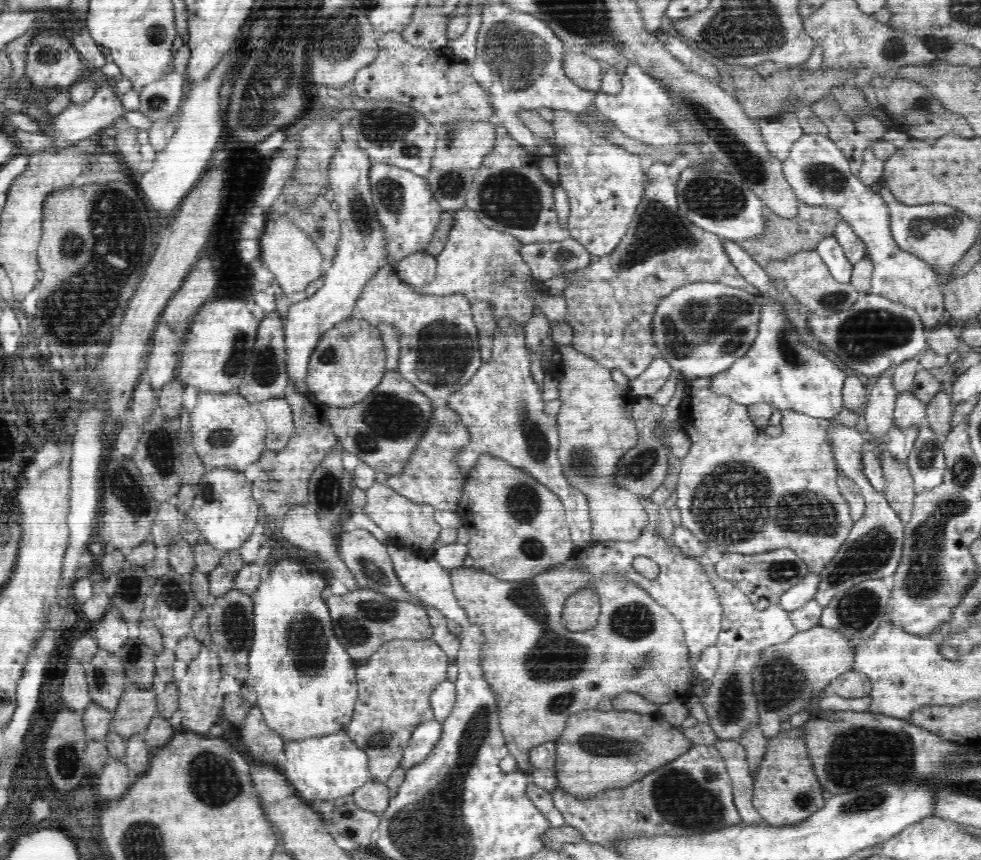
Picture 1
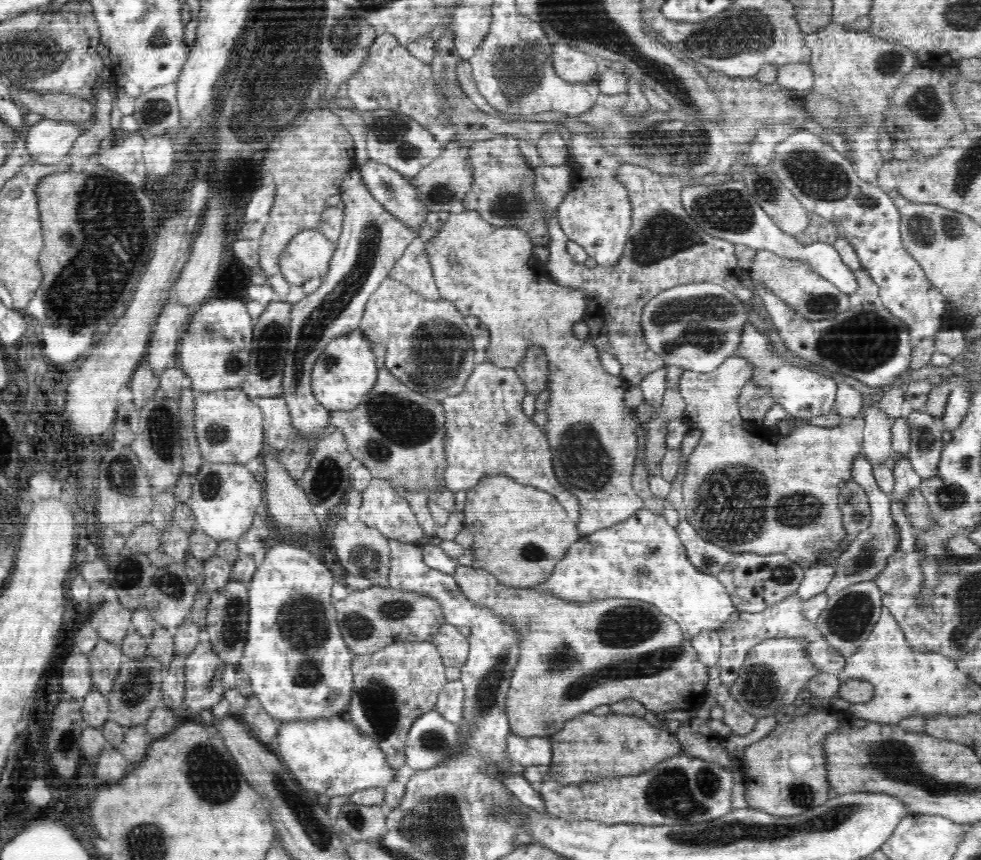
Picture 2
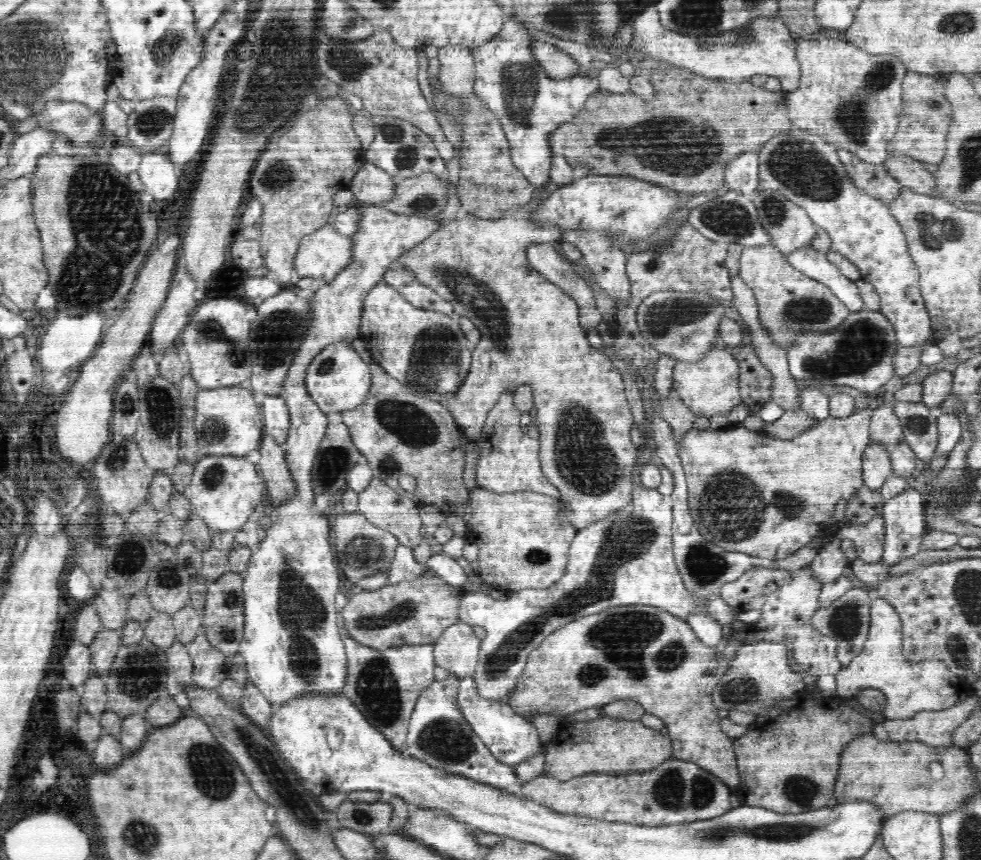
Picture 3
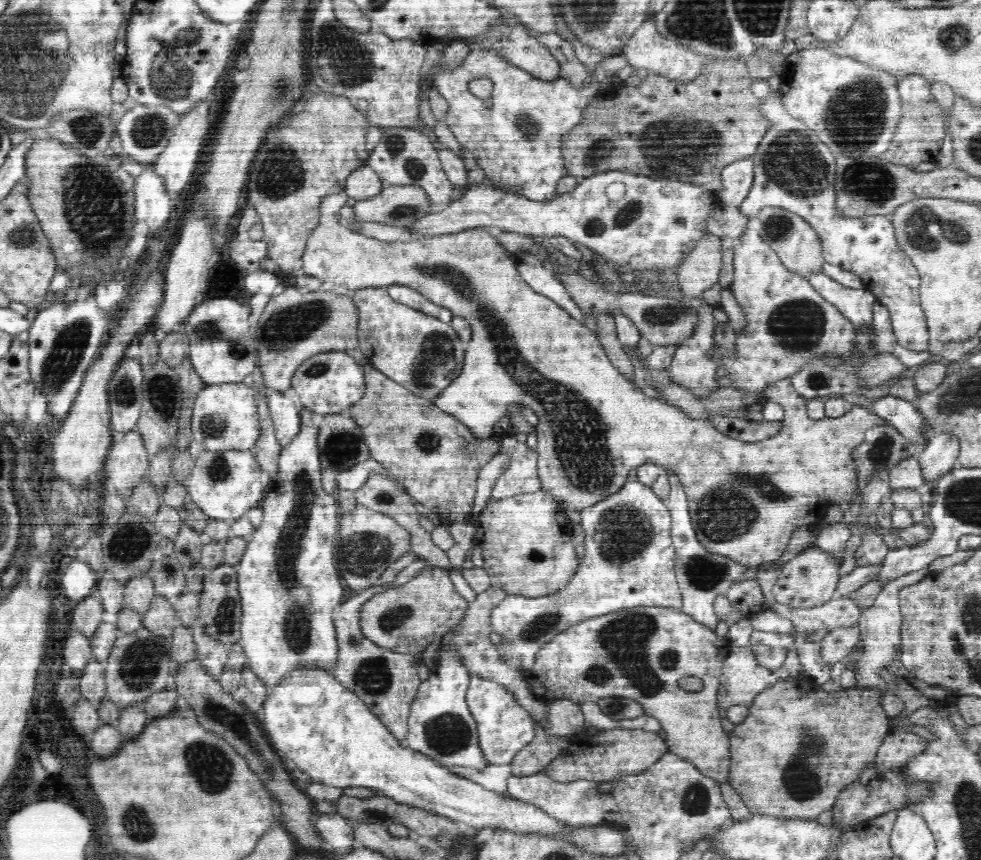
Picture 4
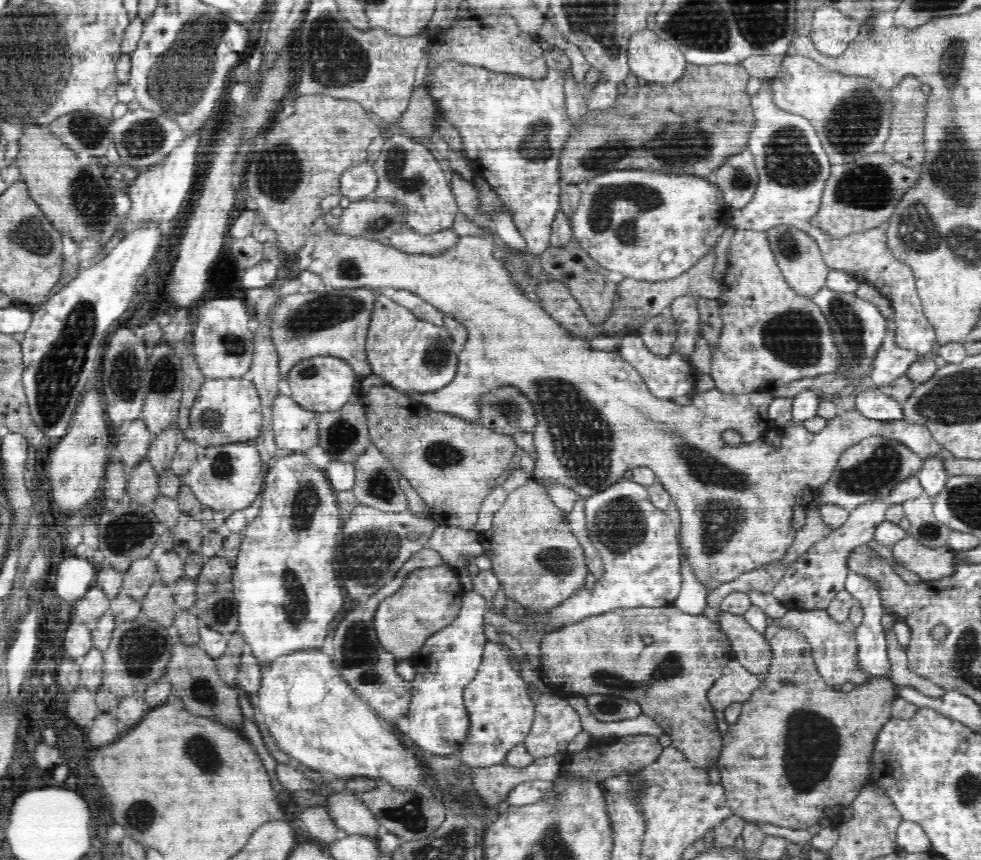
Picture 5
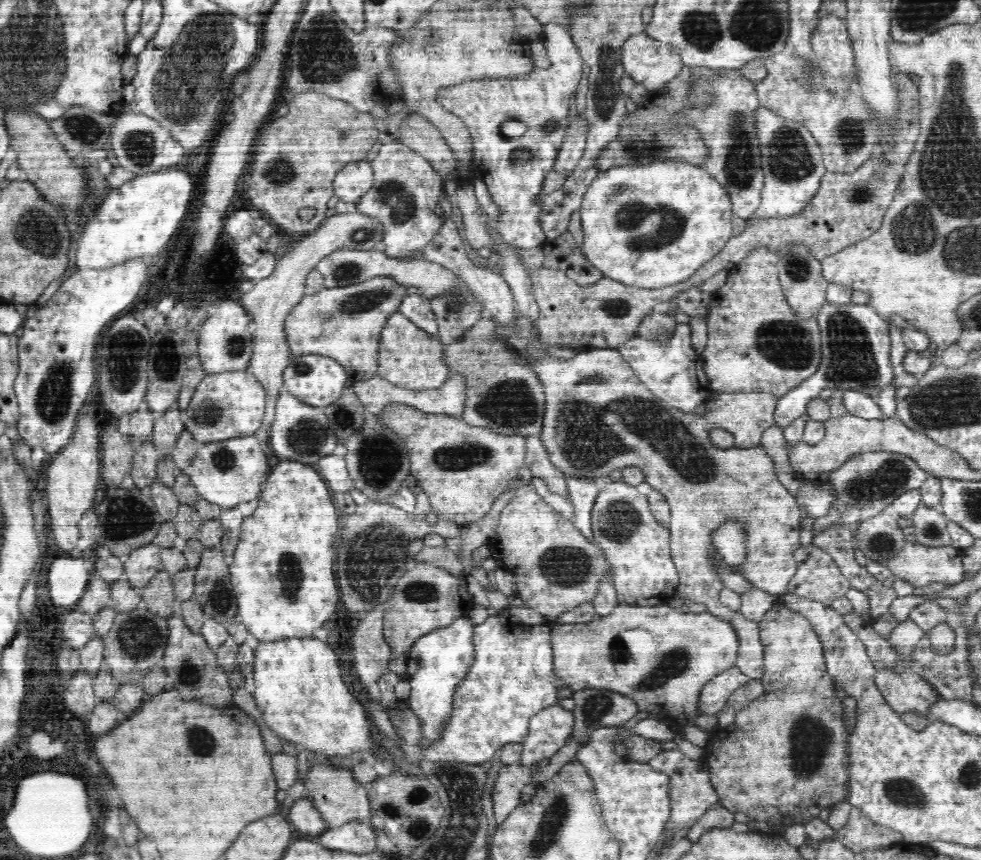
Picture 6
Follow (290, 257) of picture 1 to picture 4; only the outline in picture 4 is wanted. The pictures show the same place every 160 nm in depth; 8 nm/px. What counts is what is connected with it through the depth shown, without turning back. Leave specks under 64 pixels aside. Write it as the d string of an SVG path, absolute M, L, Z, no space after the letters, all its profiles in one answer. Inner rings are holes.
M345 190L338 194L328 194L320 201L320 216L318 218L318 225L311 235L307 238L305 250L302 255L303 270L305 275L315 277L320 283L329 282L333 285L342 285L350 290L358 290L360 288L378 288L387 287L392 284L408 285L410 288L416 289L420 294L427 297L434 304L448 308L456 316L464 317L472 327L471 340L465 350L464 364L460 376L453 380L438 396L431 401L440 410L451 414L459 421L468 427L468 430L477 437L490 437L493 435L494 426L497 420L507 414L508 408L512 405L527 406L530 410L534 410L538 417L538 424L534 427L537 434L537 447L535 451L537 456L537 472L540 478L540 483L543 490L546 490L555 500L560 500L560 504L564 508L569 508L574 511L582 512L584 508L595 507L596 504L603 503L604 500L610 499L611 496L616 495L616 492L623 490L627 484L628 474L630 470L634 470L645 463L655 463L662 466L666 474L674 473L680 481L680 485L686 491L688 498L689 512L694 530L696 530L696 539L700 545L712 554L725 556L730 560L739 562L744 568L752 568L754 566L762 565L777 561L780 556L784 554L786 546L790 544L790 538L794 534L794 530L800 524L812 524L813 530L824 522L824 515L827 512L828 505L835 502L848 502L860 500L862 493L859 488L859 468L854 461L854 450L859 444L862 444L865 439L865 432L872 428L872 426L882 426L887 424L887 420L876 416L876 413L870 409L853 405L844 416L838 418L826 417L822 420L812 420L807 415L808 400L804 400L802 396L802 432L778 432L770 438L765 438L762 442L742 442L734 440L722 434L712 421L714 416L708 416L701 419L694 419L688 417L684 411L666 404L662 399L651 398L644 394L642 389L634 386L632 381L628 381L628 377L620 373L620 371L612 364L612 361L607 357L603 345L598 340L596 332L588 329L582 322L568 314L568 311L563 309L559 304L556 304L550 297L544 296L543 293L538 293L532 289L526 281L524 281L523 274L518 269L518 256L516 253L510 252L506 246L500 243L500 239L496 237L495 231L487 227L476 227L464 229L462 232L448 233L445 235L434 235L425 237L422 240L410 240L408 242L382 242L375 238L366 237L358 233L358 231L351 230L344 221L338 220L338 211L343 207L348 199Z

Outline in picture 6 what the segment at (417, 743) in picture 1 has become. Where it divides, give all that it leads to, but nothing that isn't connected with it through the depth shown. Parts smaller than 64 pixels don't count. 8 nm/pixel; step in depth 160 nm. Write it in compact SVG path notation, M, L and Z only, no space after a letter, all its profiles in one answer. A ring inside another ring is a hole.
M466 615L457 617L447 627L429 632L420 638L405 655L407 662L406 680L410 683L411 693L406 704L420 722L421 734L428 742L440 742L444 730L454 714L454 696L458 684L475 662L473 636L477 625Z

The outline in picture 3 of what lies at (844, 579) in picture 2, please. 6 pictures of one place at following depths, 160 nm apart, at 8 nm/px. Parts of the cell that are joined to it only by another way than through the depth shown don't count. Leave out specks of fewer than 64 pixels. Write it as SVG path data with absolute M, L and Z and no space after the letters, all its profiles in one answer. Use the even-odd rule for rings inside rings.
M882 516L872 518L868 524L852 526L852 534L840 536L848 538L848 543L852 543L857 549L857 558L865 563L874 563L881 560L883 546L885 542L885 522Z

